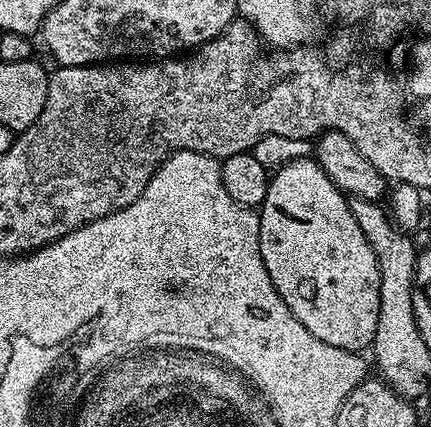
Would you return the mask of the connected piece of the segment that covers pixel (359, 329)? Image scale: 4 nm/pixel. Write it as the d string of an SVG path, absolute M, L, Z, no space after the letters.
M316 159L292 160L289 164L282 165L277 172L275 169L268 181L266 198L258 209L258 215L260 217L260 253L262 262L266 262L266 274L270 274L270 282L278 290L278 294L282 294L286 306L290 306L294 318L298 318L298 322L302 322L302 326L306 326L306 330L310 330L310 334L314 334L314 338L322 338L322 342L330 342L330 346L338 346L338 350L363 353L364 348L371 349L375 330L378 329L379 264L375 260L374 250L367 244L362 230L359 229L354 214L350 214L350 207L347 205L344 193L336 189L334 182L330 182L330 178L326 178L326 174L318 166Z

